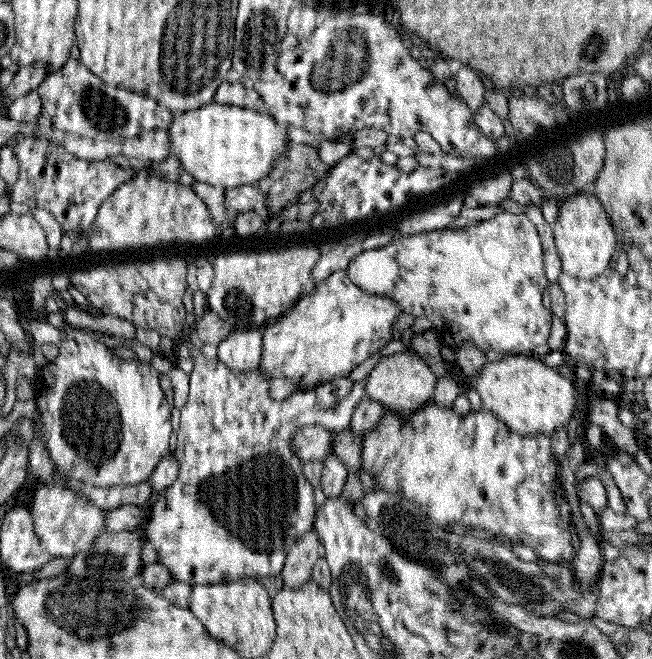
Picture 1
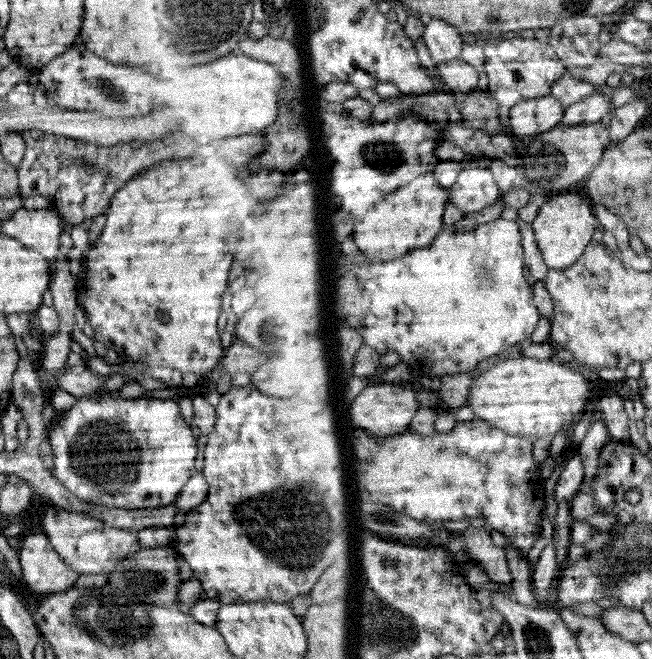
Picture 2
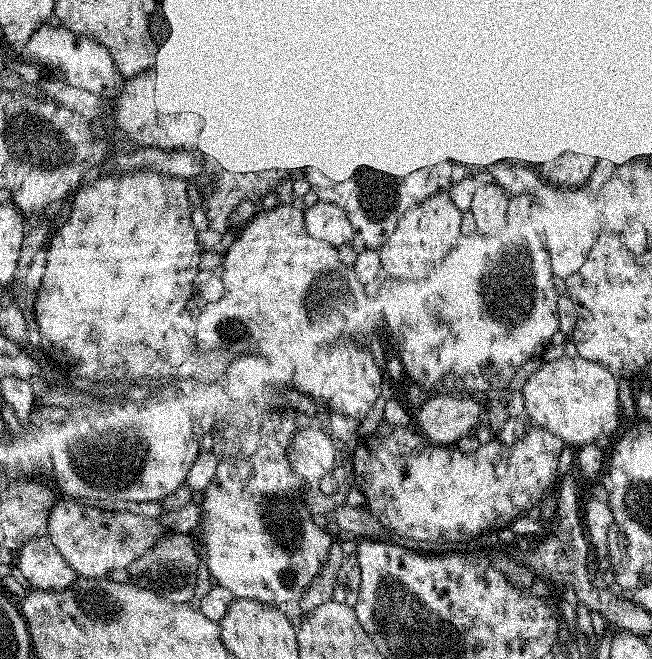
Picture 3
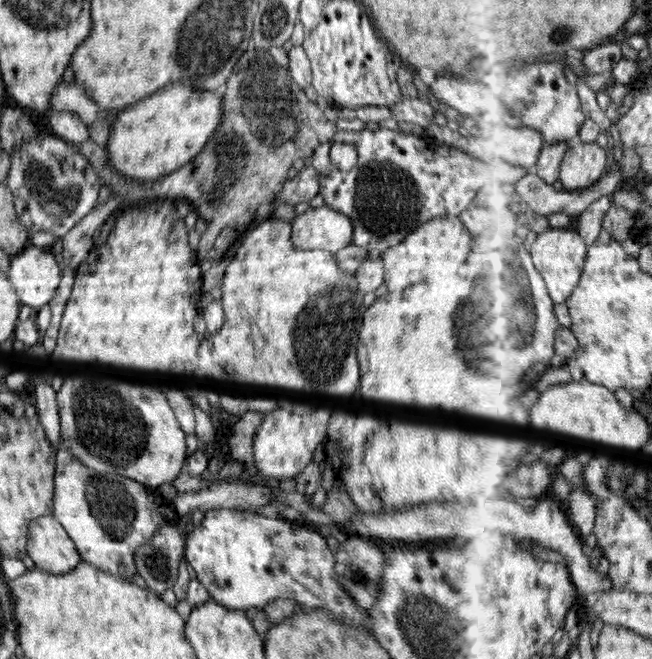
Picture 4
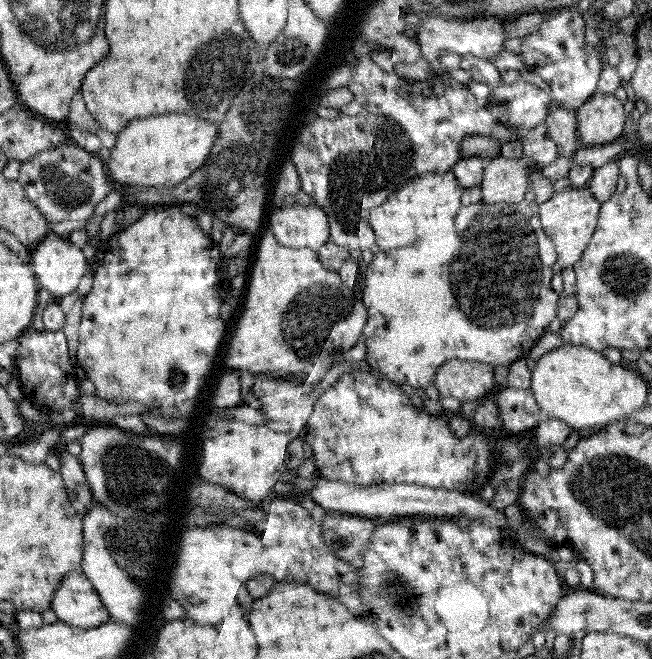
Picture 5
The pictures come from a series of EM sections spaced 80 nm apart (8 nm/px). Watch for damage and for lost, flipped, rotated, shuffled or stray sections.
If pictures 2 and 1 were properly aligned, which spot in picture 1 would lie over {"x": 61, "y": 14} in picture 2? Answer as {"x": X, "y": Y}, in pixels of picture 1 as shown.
{"x": 63, "y": 29}

